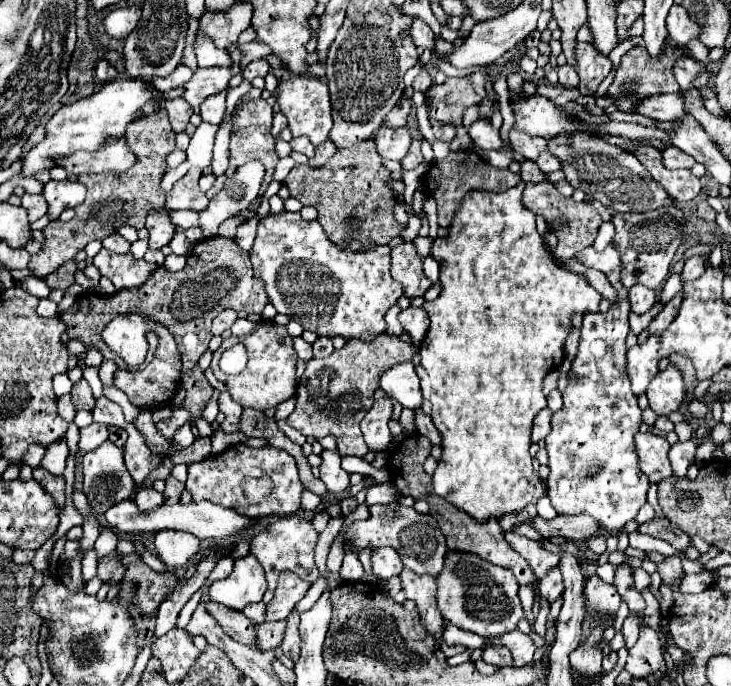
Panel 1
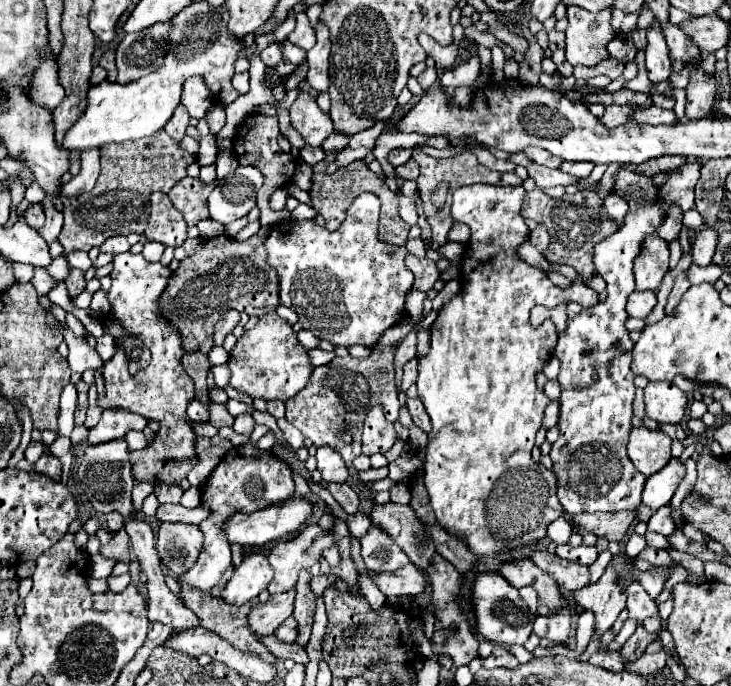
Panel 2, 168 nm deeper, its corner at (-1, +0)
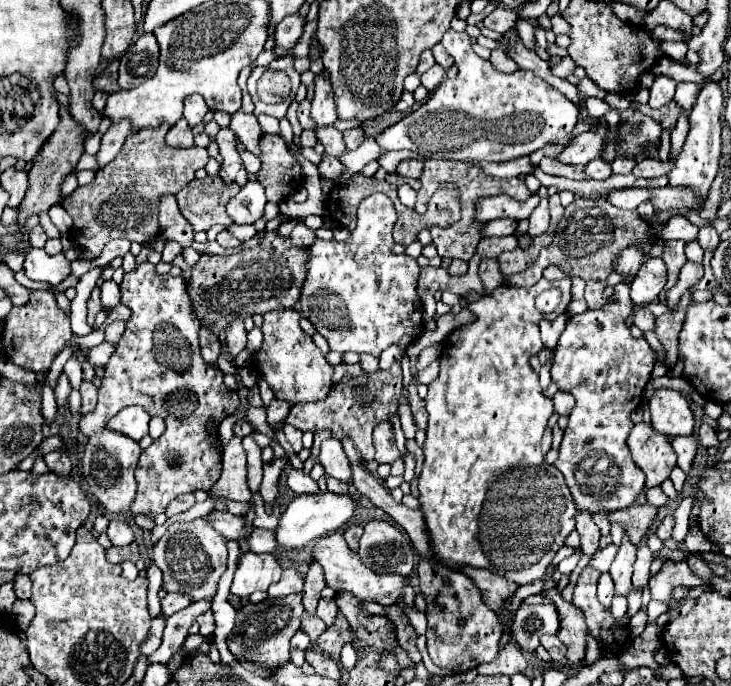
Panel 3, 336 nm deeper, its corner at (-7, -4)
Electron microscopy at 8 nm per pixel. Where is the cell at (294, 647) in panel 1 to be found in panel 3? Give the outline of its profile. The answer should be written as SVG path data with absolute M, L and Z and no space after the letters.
M312 562L310 564L310 570L306 574L306 580L304 580L304 608L306 612L316 612L316 604L320 600L320 592L322 588L326 586L326 580L324 580L324 570L320 568L320 564Z

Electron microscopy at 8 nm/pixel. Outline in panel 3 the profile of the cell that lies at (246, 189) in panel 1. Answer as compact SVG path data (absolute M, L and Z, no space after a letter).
M250 180L226 206L228 216L236 224L254 224L258 218L264 214L266 206L266 196L264 196L264 186L256 180Z

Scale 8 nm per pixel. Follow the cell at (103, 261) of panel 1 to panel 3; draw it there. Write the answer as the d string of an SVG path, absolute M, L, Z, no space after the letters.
M144 262L124 276L120 292L122 302L132 310L132 318L126 322L116 352L106 364L96 408L80 420L80 432L92 436L130 404L142 406L148 414L164 418L166 430L140 454L136 466L138 488L132 502L134 516L142 514L154 518L166 510L170 500L186 492L208 492L220 478L222 456L210 442L208 422L214 420L218 428L226 416L238 410L240 398L238 390L224 384L220 368L204 362L200 356L198 330L202 322L194 314L184 278L174 278L170 274L158 276L154 264Z

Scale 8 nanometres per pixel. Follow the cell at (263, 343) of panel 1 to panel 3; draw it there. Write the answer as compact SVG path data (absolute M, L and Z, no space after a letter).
M280 308L264 314L264 348L258 352L256 362L260 374L270 382L274 396L286 400L290 406L298 402L316 402L328 396L332 386L332 364L322 356L320 348L314 344L312 336L308 336L300 328L302 314L294 308Z

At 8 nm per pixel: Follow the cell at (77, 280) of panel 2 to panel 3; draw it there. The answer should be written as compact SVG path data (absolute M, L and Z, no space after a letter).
M94 288L92 296L90 296L90 300L88 300L88 324L90 324L90 326L94 324L94 318L96 318L96 314L98 314L100 310L102 310L102 304L100 304L100 290Z

